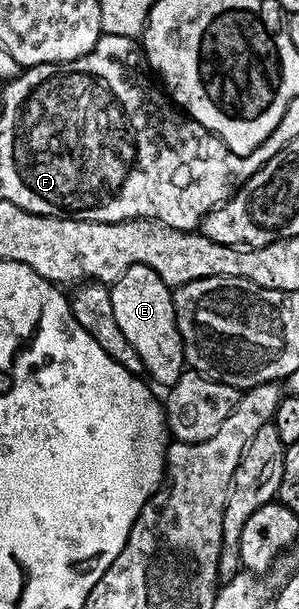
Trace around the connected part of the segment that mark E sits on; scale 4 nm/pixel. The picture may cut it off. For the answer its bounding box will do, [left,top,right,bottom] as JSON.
[110,265,186,387]

